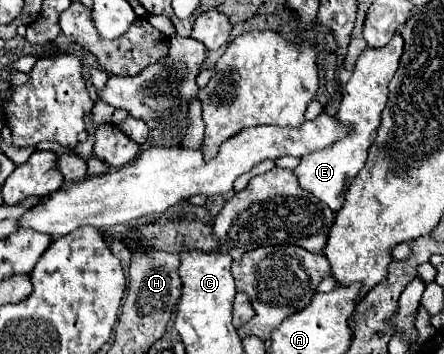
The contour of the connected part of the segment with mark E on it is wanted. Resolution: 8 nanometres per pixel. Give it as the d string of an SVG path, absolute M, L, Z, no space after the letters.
M399 32L391 38L391 42L387 46L365 48L363 50L363 54L355 62L355 68L353 68L353 74L351 74L349 82L341 88L343 102L341 102L341 108L337 112L337 118L343 124L351 124L351 132L343 140L339 140L339 142L335 142L335 144L331 144L323 150L315 150L315 152L303 156L301 164L295 168L295 174L299 178L301 188L315 194L333 212L337 212L343 206L345 192L347 192L351 180L365 166L367 150L369 150L369 146L373 144L373 140L377 136L377 128L379 128L379 122L381 122L381 112L387 104L387 94L389 94L387 84L389 84L389 80L393 78L393 74L397 70L401 54L403 54L403 38L401 38Z

